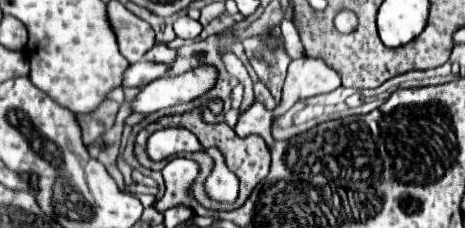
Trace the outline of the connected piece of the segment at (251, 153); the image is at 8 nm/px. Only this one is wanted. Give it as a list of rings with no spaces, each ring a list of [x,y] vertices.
[[[210,99],[210,101],[206,101],[204,105],[194,107],[194,109],[192,109],[192,111],[188,111],[188,113],[162,117],[162,119],[158,119],[158,121],[150,123],[150,125],[148,125],[148,127],[144,127],[144,129],[138,133],[138,137],[136,137],[136,143],[134,143],[134,157],[140,161],[140,165],[142,165],[142,167],[148,167],[148,169],[151,170],[161,171],[165,165],[167,165],[167,163],[175,157],[170,157],[162,162],[150,161],[150,159],[148,159],[148,155],[146,155],[146,139],[148,139],[154,131],[158,131],[158,129],[166,129],[166,127],[186,127],[188,131],[192,131],[192,133],[198,137],[198,141],[202,143],[202,147],[218,147],[218,149],[220,149],[220,153],[224,155],[224,161],[226,161],[228,169],[232,169],[232,173],[236,173],[236,177],[240,179],[240,197],[238,197],[234,203],[228,204],[212,201],[206,194],[203,183],[206,180],[206,175],[208,175],[208,173],[210,173],[210,169],[212,169],[212,161],[210,161],[210,157],[208,157],[206,151],[196,152],[193,154],[193,157],[188,157],[200,165],[200,173],[194,183],[192,183],[192,187],[190,187],[192,197],[194,197],[198,203],[201,203],[207,209],[230,211],[239,208],[240,205],[244,205],[244,201],[248,199],[248,195],[252,193],[252,189],[254,189],[254,187],[256,187],[256,185],[258,185],[258,183],[260,183],[260,181],[268,175],[268,169],[270,169],[270,151],[268,151],[268,147],[266,147],[264,139],[262,139],[262,137],[258,137],[258,135],[250,135],[248,139],[240,139],[238,135],[234,135],[234,133],[232,133],[232,129],[228,129],[228,127],[224,127],[224,125],[210,125],[210,123],[206,123],[206,121],[202,119],[202,111],[204,111],[204,109],[209,109],[215,115],[219,115],[223,112],[223,102],[220,101],[220,99]]]

